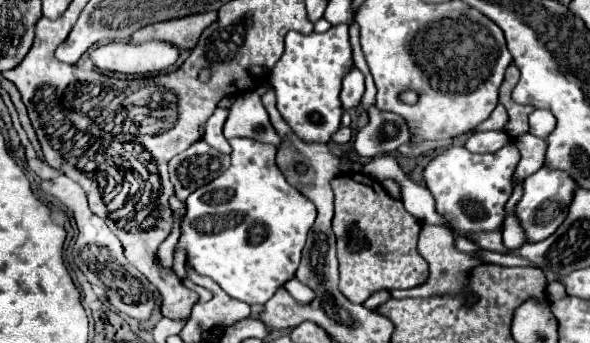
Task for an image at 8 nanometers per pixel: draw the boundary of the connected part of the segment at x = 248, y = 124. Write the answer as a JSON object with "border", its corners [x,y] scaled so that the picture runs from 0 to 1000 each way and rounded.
{"border":[[[420,268],[397,292],[397,303],[390,309],[386,350],[380,362],[380,397],[386,408],[400,397],[417,397],[444,420],[461,420],[468,431],[475,431],[478,420],[478,402],[464,379],[437,268]]]}

